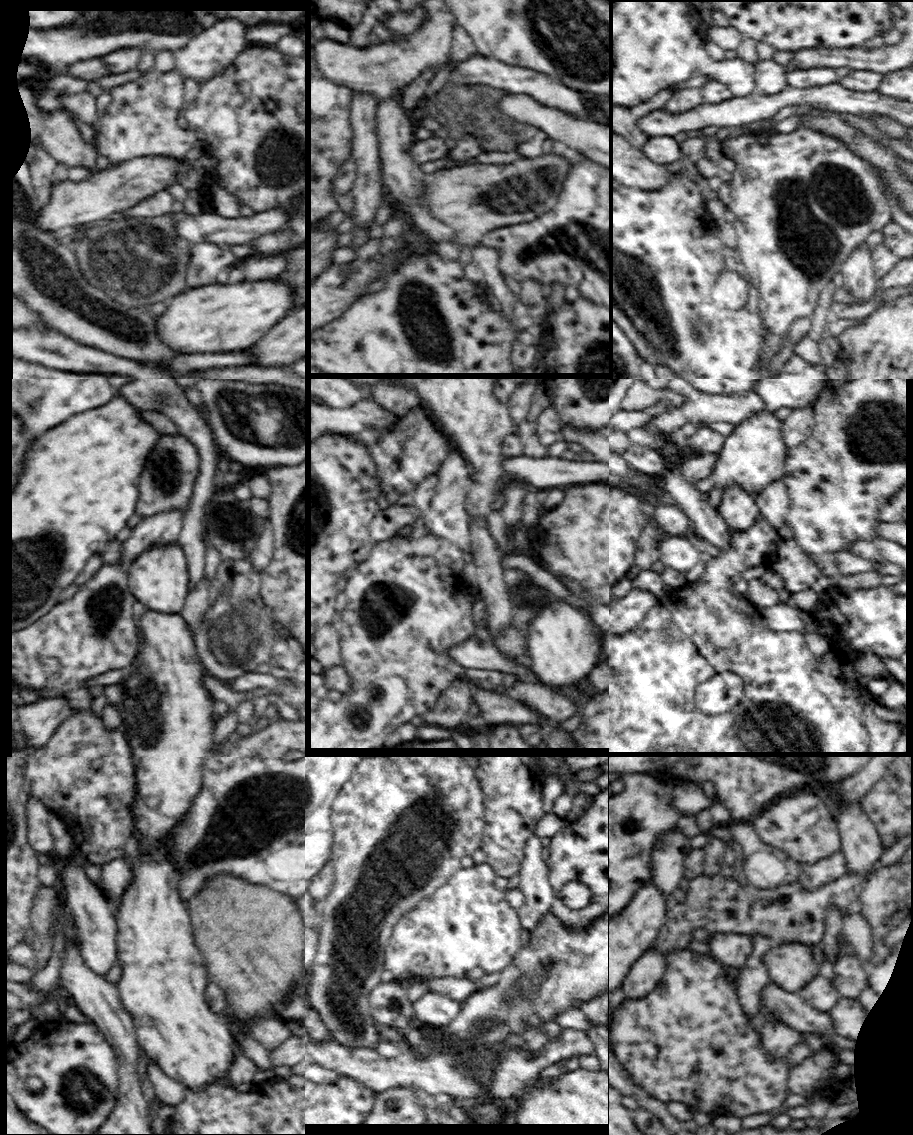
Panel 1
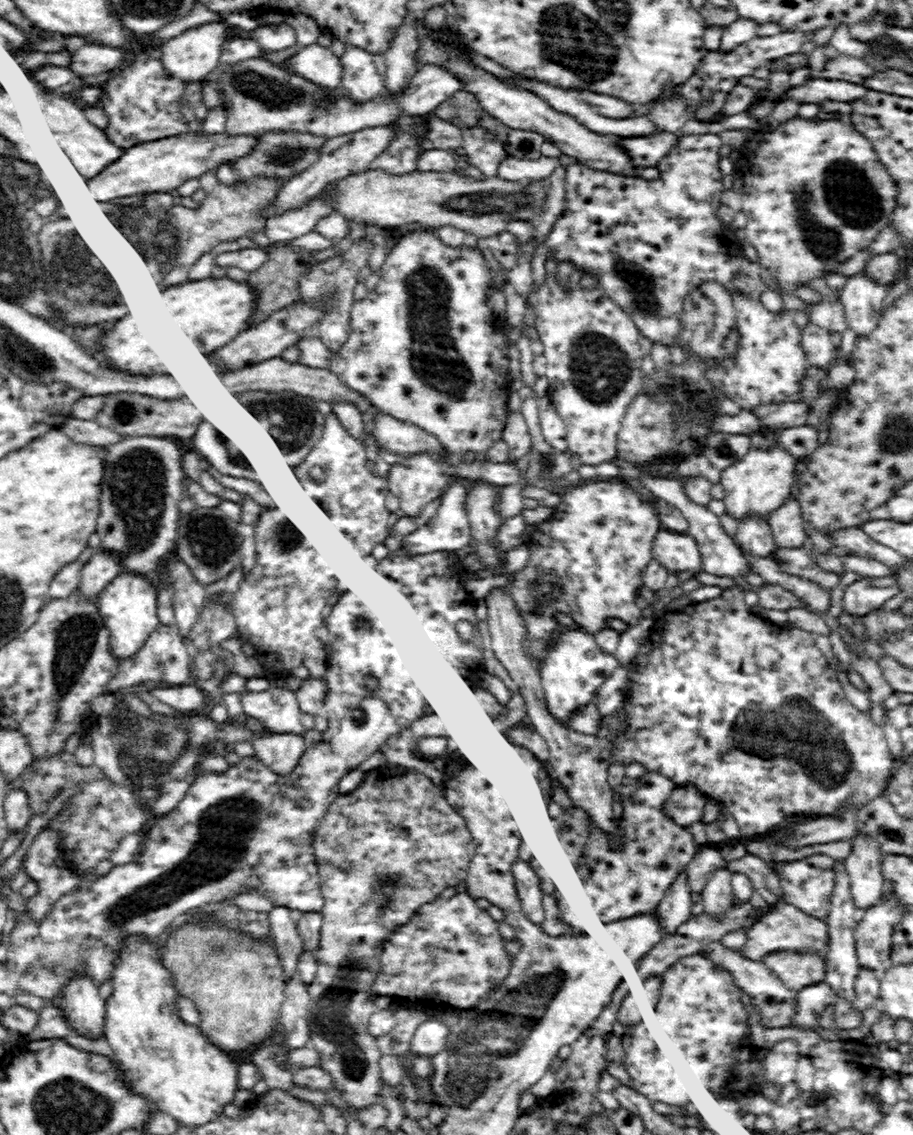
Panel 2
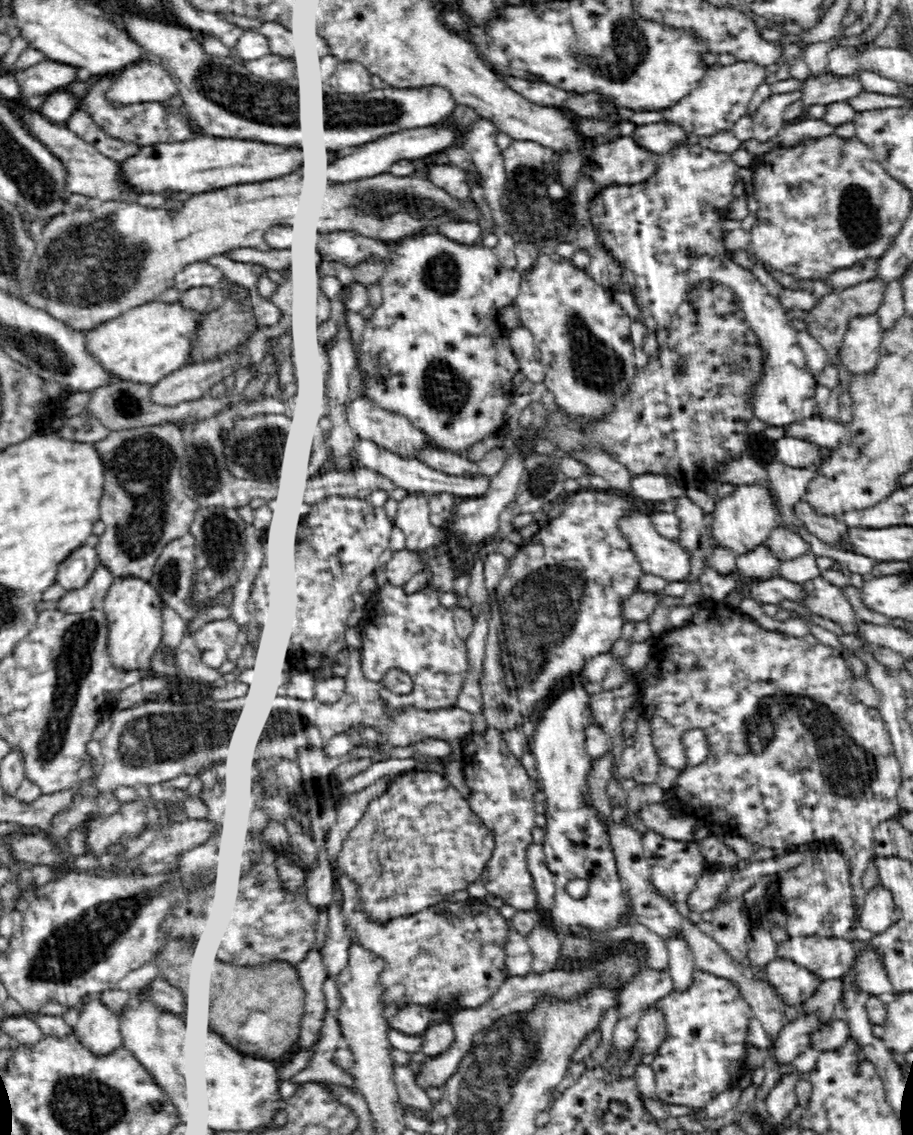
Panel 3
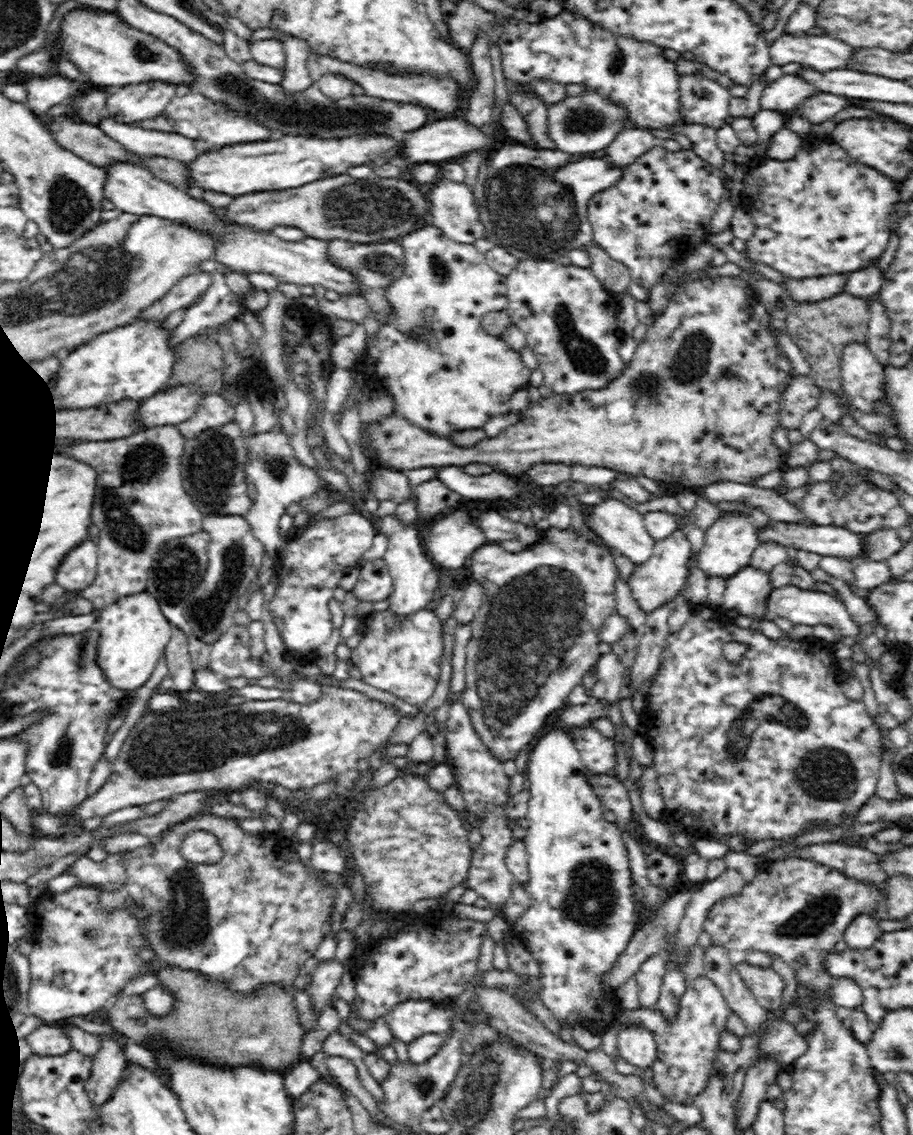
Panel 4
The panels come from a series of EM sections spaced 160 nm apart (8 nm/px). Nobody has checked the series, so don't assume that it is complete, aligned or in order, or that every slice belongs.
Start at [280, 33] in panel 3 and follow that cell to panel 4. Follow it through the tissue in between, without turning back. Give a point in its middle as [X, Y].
[297, 78]

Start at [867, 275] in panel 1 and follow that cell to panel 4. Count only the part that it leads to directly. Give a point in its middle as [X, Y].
[862, 374]

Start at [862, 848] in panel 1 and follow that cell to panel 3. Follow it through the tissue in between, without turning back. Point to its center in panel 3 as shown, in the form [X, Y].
[877, 915]

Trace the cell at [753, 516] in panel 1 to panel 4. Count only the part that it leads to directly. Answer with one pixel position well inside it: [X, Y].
[746, 592]

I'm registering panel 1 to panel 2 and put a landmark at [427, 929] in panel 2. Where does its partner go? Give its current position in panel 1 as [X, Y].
[434, 911]

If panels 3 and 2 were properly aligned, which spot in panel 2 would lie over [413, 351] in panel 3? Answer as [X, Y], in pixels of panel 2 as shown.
[410, 345]

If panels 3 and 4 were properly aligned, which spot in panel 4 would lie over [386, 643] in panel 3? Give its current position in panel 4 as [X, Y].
[373, 642]

